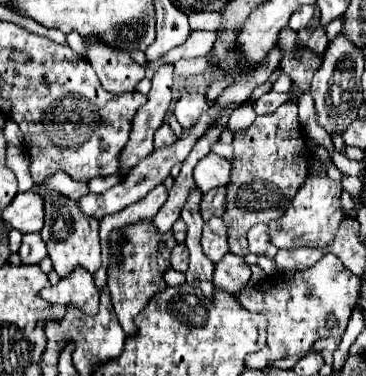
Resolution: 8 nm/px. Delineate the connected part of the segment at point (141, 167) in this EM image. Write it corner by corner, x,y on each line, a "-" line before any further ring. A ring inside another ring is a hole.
209,108
209,112
199,118
199,122
195,124
195,128
183,130
183,134
177,138
175,146
169,146
169,148
163,148
163,150
155,150
153,154
149,154
147,158
143,158
143,162
139,162
139,164
131,170
131,174
127,176
127,180
123,180
121,184
109,188
109,190
103,192
103,194
85,194
85,196
79,200
79,208
83,210
83,214
87,214
87,216
91,216
91,218
95,218
95,220
101,220
101,218
107,216
107,214
115,214
115,212
123,210
125,206
129,206
129,204
139,202
141,198
145,198
147,192
151,192
155,186
163,184
163,180
169,176
173,164
183,162
183,160
187,158
189,150
191,150
193,144
203,136
205,128
213,122
215,114
217,114
217,110
215,110
215,108

